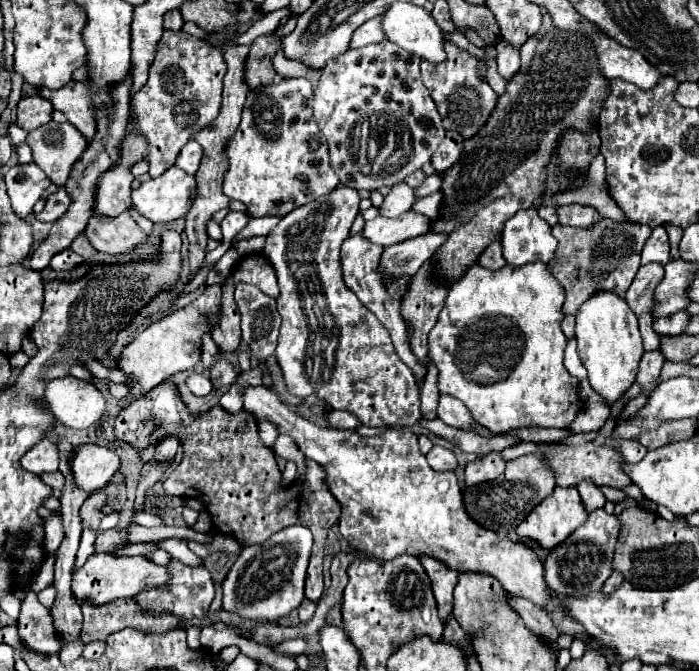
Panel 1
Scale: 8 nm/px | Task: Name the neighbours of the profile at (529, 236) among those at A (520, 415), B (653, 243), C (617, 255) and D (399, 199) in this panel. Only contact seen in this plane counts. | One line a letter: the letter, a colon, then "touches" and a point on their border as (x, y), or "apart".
A: touches (528, 263)
B: apart
C: touches (557, 244)
D: apart

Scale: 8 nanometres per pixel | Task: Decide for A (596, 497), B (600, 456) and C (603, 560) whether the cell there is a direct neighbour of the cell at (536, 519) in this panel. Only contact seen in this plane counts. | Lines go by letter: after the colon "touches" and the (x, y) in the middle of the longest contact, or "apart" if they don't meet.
A: touches (581, 500)
B: touches (565, 487)
C: touches (570, 533)

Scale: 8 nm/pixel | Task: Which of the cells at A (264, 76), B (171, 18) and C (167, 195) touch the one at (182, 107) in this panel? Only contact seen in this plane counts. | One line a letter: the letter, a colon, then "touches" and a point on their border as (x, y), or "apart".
A: apart
B: touches (173, 30)
C: touches (163, 173)

